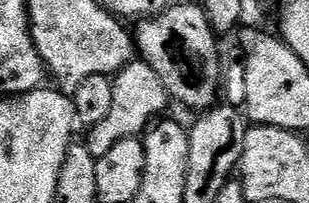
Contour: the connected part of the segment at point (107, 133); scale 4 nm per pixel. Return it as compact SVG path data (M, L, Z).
M131 61L123 71L113 76L113 81L112 110L108 112L107 119L89 128L87 134L90 135L86 139L86 147L90 150L87 152L89 158L95 161L104 157L104 153L110 152L119 141L141 136L161 116L158 114L167 110L171 102L170 94L164 89L164 81L160 81L156 69L144 61Z

